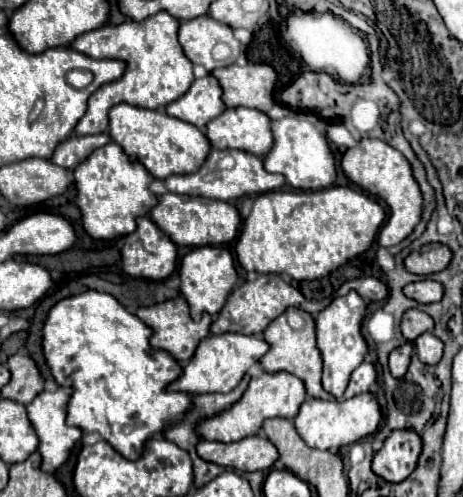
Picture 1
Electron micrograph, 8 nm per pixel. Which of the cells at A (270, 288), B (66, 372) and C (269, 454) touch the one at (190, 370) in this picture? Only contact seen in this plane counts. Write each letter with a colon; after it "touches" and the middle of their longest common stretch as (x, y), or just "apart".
A: touches (237, 332)
B: touches (178, 391)
C: apart

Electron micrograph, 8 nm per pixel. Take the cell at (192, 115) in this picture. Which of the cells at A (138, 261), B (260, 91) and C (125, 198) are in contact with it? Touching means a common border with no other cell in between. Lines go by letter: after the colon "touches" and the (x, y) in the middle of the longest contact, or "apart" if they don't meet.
A: apart
B: touches (220, 87)
C: apart

